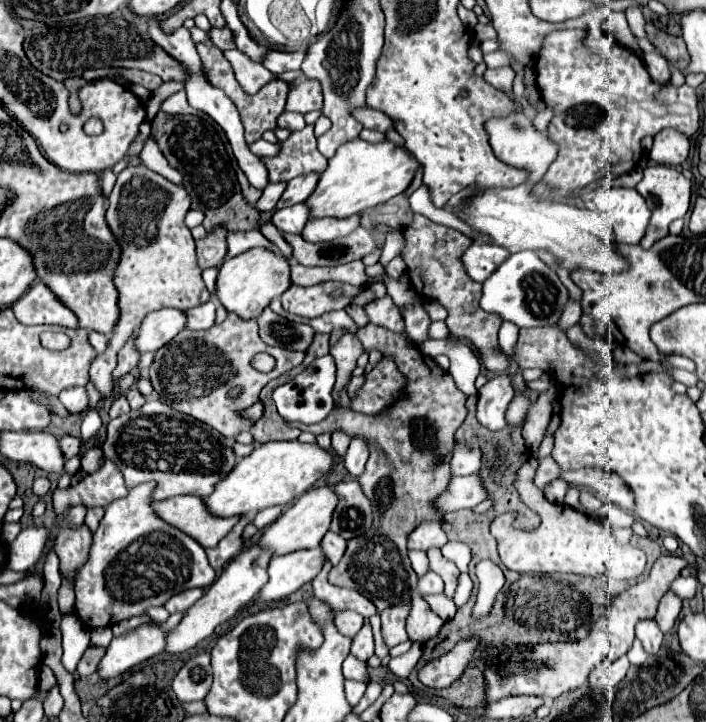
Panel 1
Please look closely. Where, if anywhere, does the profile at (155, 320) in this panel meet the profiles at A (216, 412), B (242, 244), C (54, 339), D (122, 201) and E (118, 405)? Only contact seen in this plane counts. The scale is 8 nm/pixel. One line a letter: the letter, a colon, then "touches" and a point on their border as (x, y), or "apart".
A: touches (169, 340)
B: apart
C: apart
D: touches (154, 310)
E: apart

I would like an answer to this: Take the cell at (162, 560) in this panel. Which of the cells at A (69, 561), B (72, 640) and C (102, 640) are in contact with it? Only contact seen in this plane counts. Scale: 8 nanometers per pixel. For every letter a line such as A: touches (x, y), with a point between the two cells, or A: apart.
A: touches (86, 557)
B: touches (82, 622)
C: touches (100, 627)

